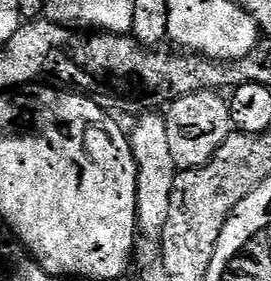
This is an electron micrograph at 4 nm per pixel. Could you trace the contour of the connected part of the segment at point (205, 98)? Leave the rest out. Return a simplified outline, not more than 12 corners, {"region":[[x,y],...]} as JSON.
{"region":[[197,91],[165,108],[179,171],[204,166],[232,134],[230,104]]}

